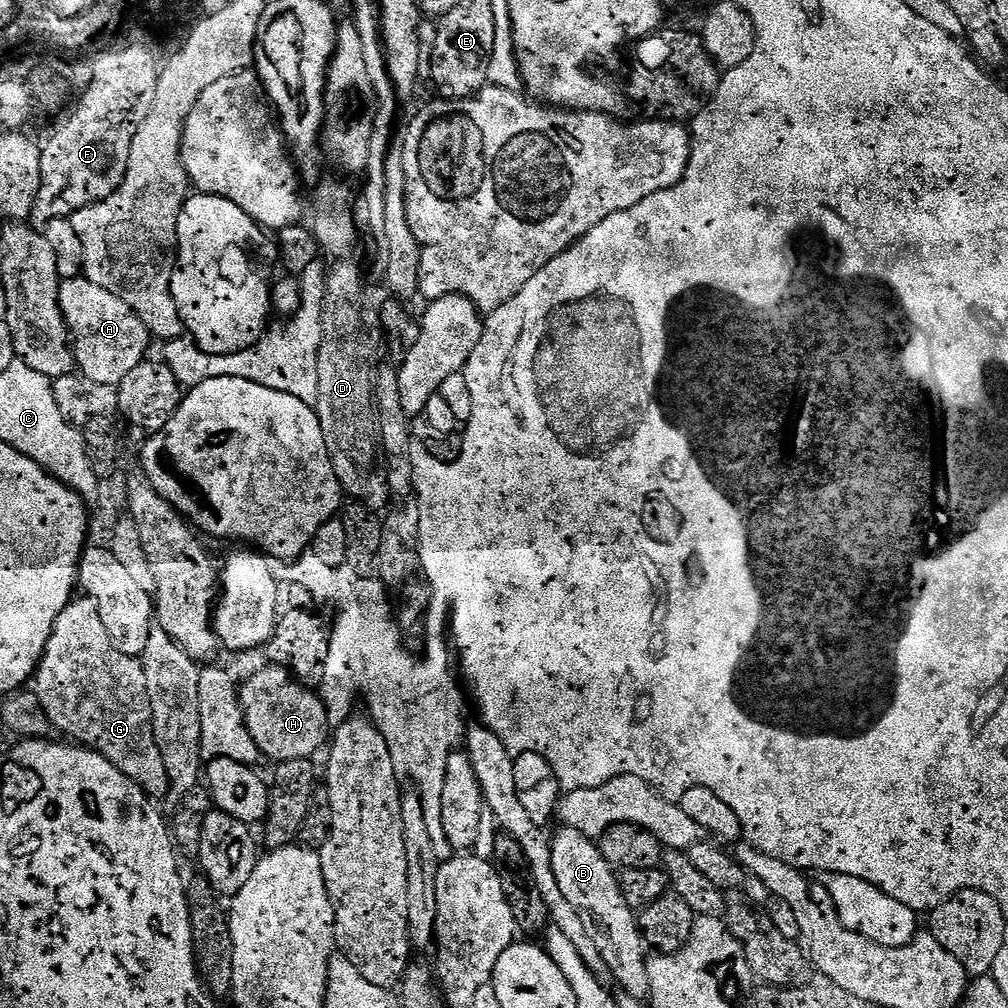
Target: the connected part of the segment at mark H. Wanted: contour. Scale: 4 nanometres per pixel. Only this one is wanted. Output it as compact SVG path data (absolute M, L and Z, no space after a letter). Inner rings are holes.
M264 666L261 672L254 673L245 684L239 685L240 708L244 711L244 721L250 730L250 738L254 738L258 750L262 750L262 754L269 761L306 760L315 757L314 754L320 747L321 749L325 747L324 731L329 731L330 728L328 711L324 708L323 699L312 692L315 691L301 684L288 669L275 666Z

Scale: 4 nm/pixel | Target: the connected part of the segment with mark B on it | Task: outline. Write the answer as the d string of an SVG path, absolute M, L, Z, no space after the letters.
M563 826L557 827L557 829L556 833L554 831L551 833L550 839L552 841L552 866L554 878L558 878L558 890L562 890L566 902L570 902L570 906L574 906L574 910L578 910L578 918L582 918L582 926L586 930L590 942L594 942L594 946L598 946L598 954L602 954L602 962L606 962L609 977L613 981L616 979L624 987L621 989L627 995L637 998L647 997L648 968L646 955L644 956L646 945L644 937L640 934L637 913L628 905L626 898L622 898L617 873L612 865L606 862L606 858L602 858L597 841L593 837L584 836L578 830L570 830Z

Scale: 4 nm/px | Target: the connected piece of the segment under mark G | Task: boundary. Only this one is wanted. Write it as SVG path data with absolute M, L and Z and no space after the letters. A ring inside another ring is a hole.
M73 599L62 614L58 614L44 647L44 656L34 673L34 691L42 710L46 710L46 718L50 718L57 733L65 732L69 741L106 757L118 771L132 780L145 797L167 795L168 776L164 768L157 766L156 739L152 737L150 727L152 711L146 694L144 665L137 657L114 650L92 600Z

